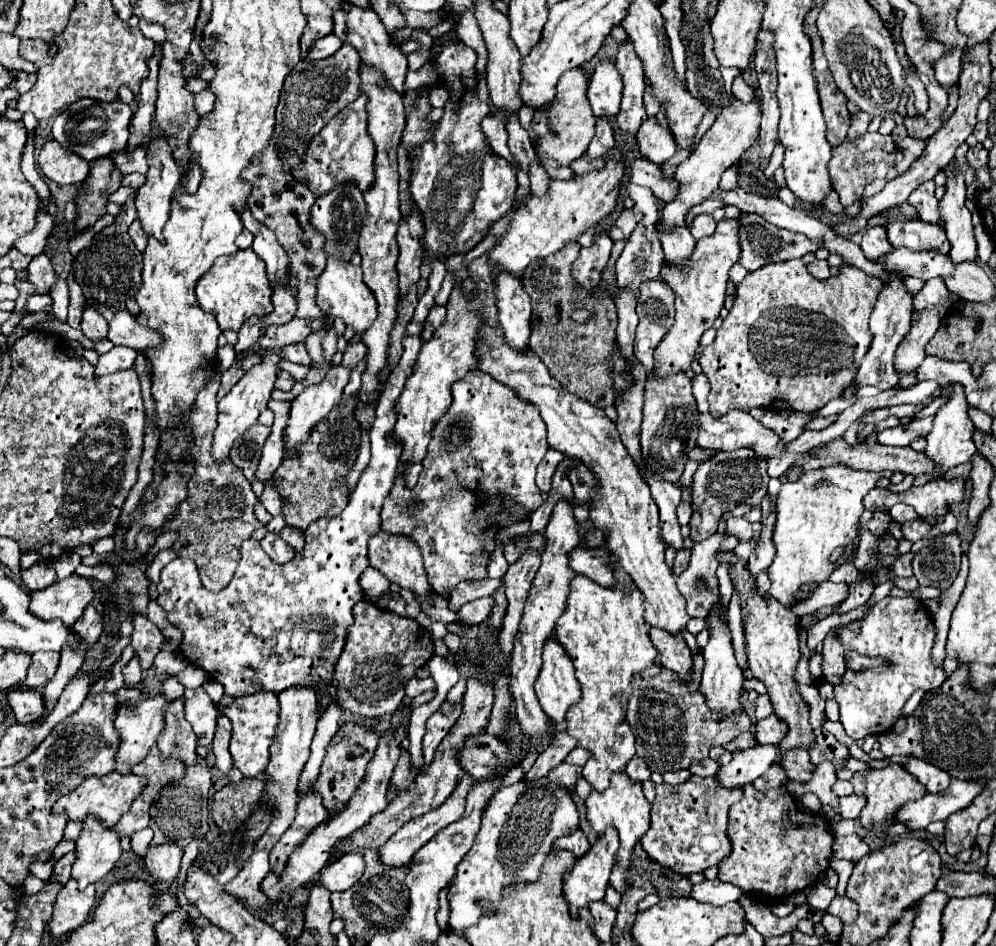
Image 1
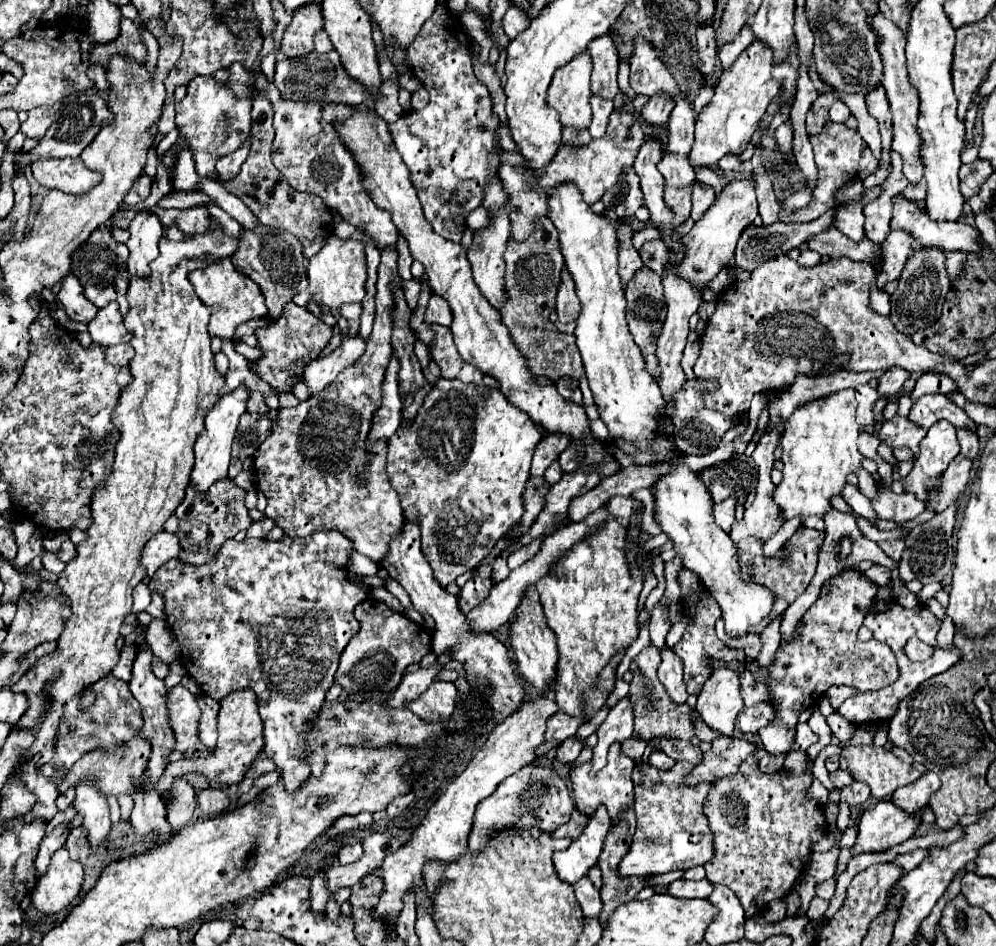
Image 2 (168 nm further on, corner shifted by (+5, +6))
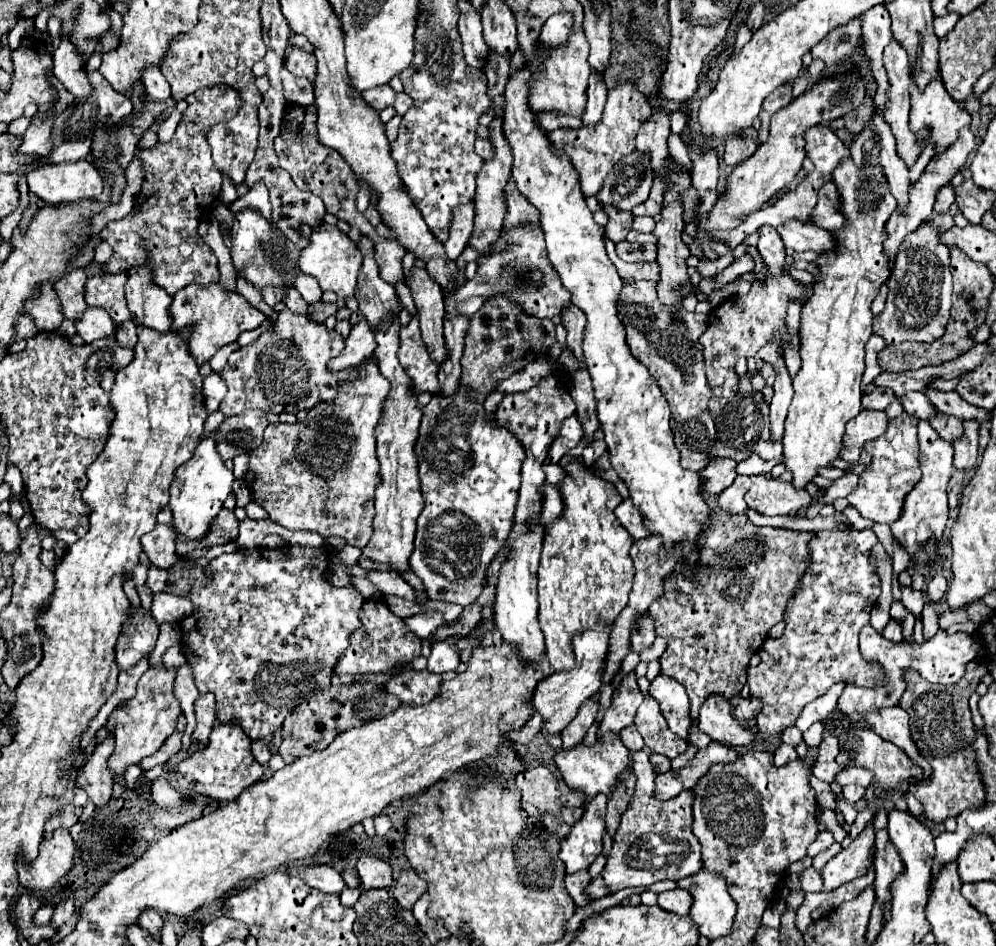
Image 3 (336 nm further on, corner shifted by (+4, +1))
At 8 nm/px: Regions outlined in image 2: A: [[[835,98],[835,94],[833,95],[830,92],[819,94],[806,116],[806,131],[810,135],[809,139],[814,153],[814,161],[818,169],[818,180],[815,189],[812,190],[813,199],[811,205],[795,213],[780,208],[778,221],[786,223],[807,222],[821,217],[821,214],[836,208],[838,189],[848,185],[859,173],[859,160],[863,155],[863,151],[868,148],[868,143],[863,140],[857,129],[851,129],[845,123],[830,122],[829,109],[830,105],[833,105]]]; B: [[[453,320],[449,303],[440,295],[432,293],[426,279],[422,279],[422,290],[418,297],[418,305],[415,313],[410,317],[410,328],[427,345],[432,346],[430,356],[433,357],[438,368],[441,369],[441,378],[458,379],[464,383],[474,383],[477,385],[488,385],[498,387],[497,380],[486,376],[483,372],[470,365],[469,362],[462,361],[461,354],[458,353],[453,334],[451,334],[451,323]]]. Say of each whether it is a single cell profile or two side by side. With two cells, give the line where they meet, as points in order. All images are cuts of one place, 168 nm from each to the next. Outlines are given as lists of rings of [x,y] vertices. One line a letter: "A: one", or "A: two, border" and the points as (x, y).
A: two, border (830, 122), (820, 132), (810, 135)
B: two, border (432, 293), (427, 301), (423, 318), (428, 323), (449, 327)

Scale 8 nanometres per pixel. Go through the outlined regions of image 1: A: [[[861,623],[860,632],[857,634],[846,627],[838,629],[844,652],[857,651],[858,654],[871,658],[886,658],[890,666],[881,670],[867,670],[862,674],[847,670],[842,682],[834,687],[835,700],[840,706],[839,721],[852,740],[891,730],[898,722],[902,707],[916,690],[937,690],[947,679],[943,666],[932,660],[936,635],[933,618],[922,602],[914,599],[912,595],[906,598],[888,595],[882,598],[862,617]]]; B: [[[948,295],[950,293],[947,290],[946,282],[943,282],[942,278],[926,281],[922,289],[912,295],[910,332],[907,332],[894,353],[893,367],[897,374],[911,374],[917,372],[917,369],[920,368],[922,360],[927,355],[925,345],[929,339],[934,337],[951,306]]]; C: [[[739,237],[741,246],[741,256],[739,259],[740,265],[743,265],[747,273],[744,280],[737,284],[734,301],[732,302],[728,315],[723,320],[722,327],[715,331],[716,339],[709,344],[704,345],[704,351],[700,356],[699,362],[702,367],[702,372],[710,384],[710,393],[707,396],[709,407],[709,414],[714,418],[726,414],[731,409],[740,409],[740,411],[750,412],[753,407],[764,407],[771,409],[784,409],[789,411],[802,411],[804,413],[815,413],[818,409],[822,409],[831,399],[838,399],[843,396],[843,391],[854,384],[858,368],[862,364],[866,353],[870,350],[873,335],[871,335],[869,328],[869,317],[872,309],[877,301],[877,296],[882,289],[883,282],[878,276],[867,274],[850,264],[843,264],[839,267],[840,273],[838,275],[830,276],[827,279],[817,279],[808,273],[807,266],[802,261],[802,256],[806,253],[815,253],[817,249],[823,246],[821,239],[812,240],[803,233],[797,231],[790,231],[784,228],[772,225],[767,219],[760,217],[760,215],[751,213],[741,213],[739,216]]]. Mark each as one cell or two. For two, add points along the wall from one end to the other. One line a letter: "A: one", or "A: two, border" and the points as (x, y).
A: one
B: one
C: two, border (800, 258), (794, 257), (778, 262), (768, 262), (749, 272)

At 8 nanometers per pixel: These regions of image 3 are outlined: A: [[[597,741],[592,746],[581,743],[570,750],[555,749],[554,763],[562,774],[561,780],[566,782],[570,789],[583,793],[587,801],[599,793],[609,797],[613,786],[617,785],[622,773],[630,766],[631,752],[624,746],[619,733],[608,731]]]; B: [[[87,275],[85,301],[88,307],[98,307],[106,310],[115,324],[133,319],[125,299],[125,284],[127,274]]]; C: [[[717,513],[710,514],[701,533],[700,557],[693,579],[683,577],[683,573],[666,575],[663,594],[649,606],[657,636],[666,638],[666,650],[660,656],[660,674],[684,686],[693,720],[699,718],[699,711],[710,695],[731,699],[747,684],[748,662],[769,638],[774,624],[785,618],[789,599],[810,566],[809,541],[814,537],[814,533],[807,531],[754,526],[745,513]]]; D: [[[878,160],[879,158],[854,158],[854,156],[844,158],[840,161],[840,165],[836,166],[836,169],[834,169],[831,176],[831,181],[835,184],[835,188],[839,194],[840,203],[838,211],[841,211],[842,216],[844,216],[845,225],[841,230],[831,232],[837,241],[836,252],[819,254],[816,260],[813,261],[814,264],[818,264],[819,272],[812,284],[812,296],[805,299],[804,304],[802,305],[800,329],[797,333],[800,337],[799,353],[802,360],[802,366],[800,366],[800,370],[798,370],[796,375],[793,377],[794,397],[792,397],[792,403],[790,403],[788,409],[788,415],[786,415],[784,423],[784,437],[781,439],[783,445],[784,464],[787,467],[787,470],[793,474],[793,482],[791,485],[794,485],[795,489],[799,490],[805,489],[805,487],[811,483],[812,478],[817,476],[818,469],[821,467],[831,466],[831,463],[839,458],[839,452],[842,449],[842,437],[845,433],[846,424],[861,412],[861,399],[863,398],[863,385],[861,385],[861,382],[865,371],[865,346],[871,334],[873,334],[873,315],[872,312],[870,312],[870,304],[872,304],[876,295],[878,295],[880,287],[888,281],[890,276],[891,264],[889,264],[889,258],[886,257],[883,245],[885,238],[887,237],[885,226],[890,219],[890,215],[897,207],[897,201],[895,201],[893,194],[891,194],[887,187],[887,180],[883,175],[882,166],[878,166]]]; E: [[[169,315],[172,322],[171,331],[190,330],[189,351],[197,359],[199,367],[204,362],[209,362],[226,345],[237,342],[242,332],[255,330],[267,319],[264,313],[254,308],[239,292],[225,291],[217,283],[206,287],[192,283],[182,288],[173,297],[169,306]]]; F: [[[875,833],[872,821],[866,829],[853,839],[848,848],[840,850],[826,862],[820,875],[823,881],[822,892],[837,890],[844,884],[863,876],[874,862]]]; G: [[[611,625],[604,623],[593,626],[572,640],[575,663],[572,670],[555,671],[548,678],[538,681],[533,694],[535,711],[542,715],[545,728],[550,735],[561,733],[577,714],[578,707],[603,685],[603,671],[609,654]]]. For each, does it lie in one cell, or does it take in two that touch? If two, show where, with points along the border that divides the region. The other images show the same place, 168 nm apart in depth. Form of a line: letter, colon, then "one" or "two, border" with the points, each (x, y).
A: one
B: one
C: one
D: one
E: one
F: one
G: one

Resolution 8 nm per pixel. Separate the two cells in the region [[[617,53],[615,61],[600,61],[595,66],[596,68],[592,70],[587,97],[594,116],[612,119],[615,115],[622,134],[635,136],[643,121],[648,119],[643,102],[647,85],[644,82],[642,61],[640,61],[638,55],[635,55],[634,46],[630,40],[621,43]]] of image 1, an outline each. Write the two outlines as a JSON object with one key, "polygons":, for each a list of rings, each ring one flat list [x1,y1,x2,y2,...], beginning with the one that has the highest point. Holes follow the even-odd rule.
{"polygons":[[[626,40,618,47,615,64,623,82,621,106,616,121,622,134,635,136,643,121,648,119,644,111,643,96,647,89,644,82,643,66,638,55,635,55,634,46]],[[600,61,589,78,587,97,597,118,612,119,621,106,623,82,615,61]]]}

